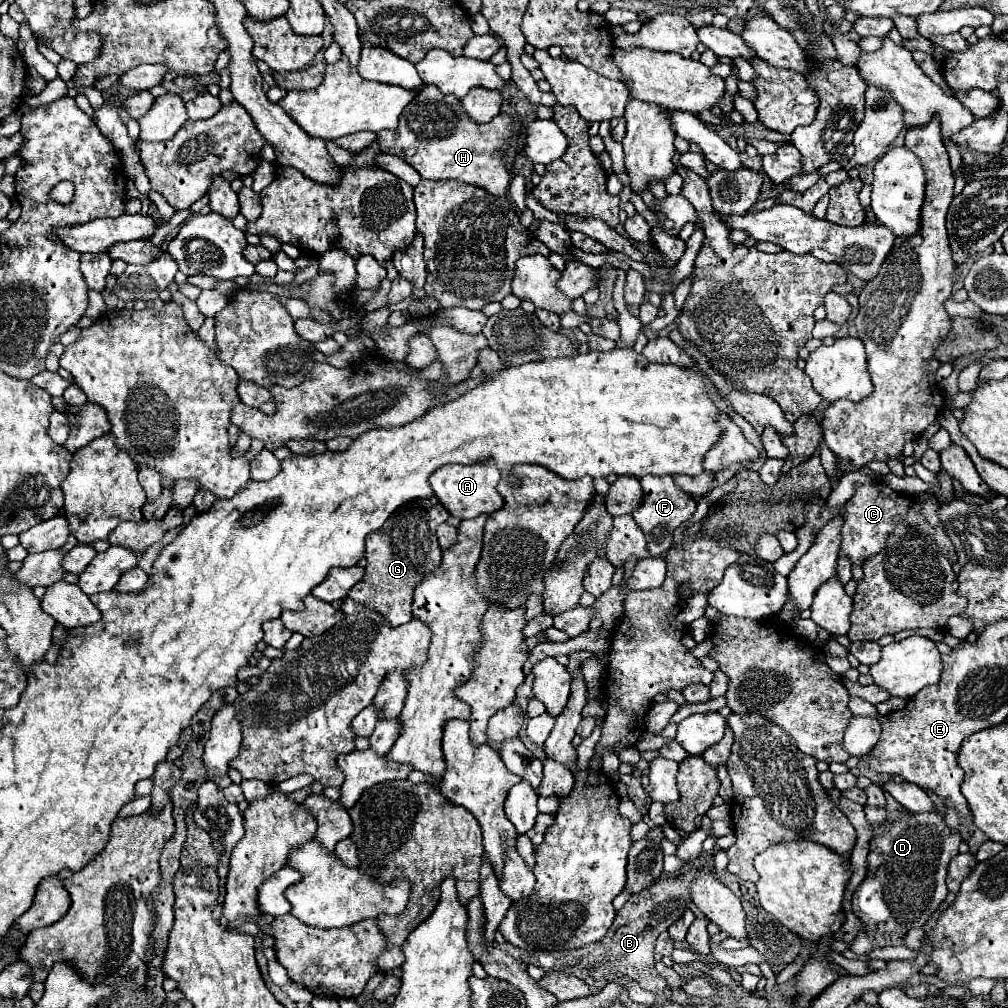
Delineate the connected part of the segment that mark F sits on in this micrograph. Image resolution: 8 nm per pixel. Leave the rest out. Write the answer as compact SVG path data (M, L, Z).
M646 475L646 477L640 479L640 485L642 485L644 495L642 495L640 507L632 513L632 517L634 517L634 521L638 523L638 527L642 529L644 537L646 537L648 553L652 557L660 557L672 547L674 529L694 515L696 501L694 501L692 495L688 495L682 489L676 487L670 475Z

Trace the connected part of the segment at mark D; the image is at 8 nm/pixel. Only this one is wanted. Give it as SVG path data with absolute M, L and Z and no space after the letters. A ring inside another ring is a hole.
M902 809L900 813L902 817L896 819L882 835L872 837L870 853L868 853L868 873L866 873L866 879L854 891L854 907L860 911L860 915L856 917L864 925L850 945L850 949L858 955L866 955L872 949L886 947L886 945L900 945L902 935L908 929L922 927L948 895L948 889L944 883L946 869L950 859L958 855L958 845L962 843L960 833L950 829L944 821L944 815L936 809L926 813L912 813Z

